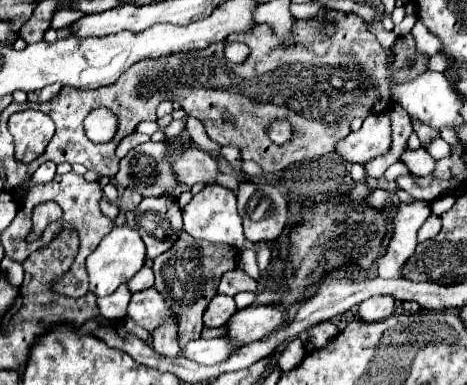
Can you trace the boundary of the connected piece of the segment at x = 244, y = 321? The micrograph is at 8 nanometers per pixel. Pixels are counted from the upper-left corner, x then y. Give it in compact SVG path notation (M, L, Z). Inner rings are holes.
M258 305L246 307L232 315L228 321L228 335L240 339L242 343L252 343L270 337L274 331L282 329L284 311L280 307Z

